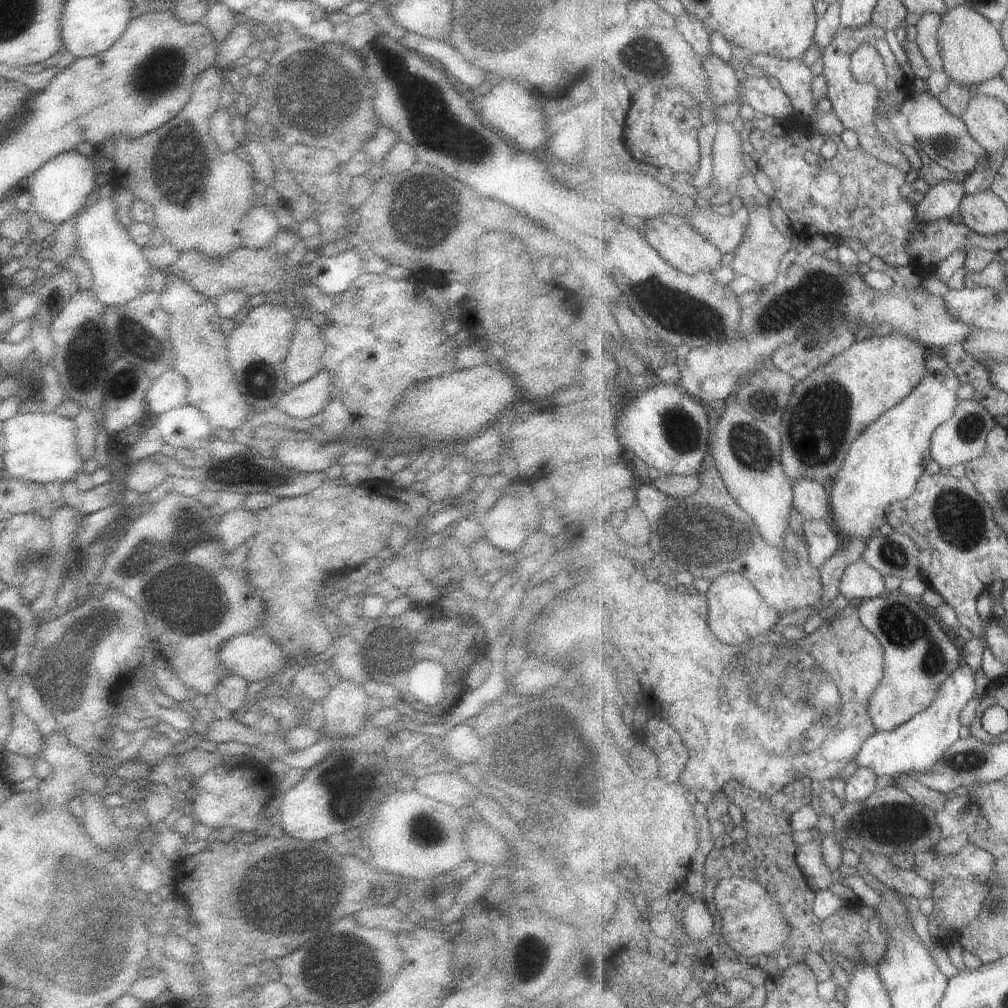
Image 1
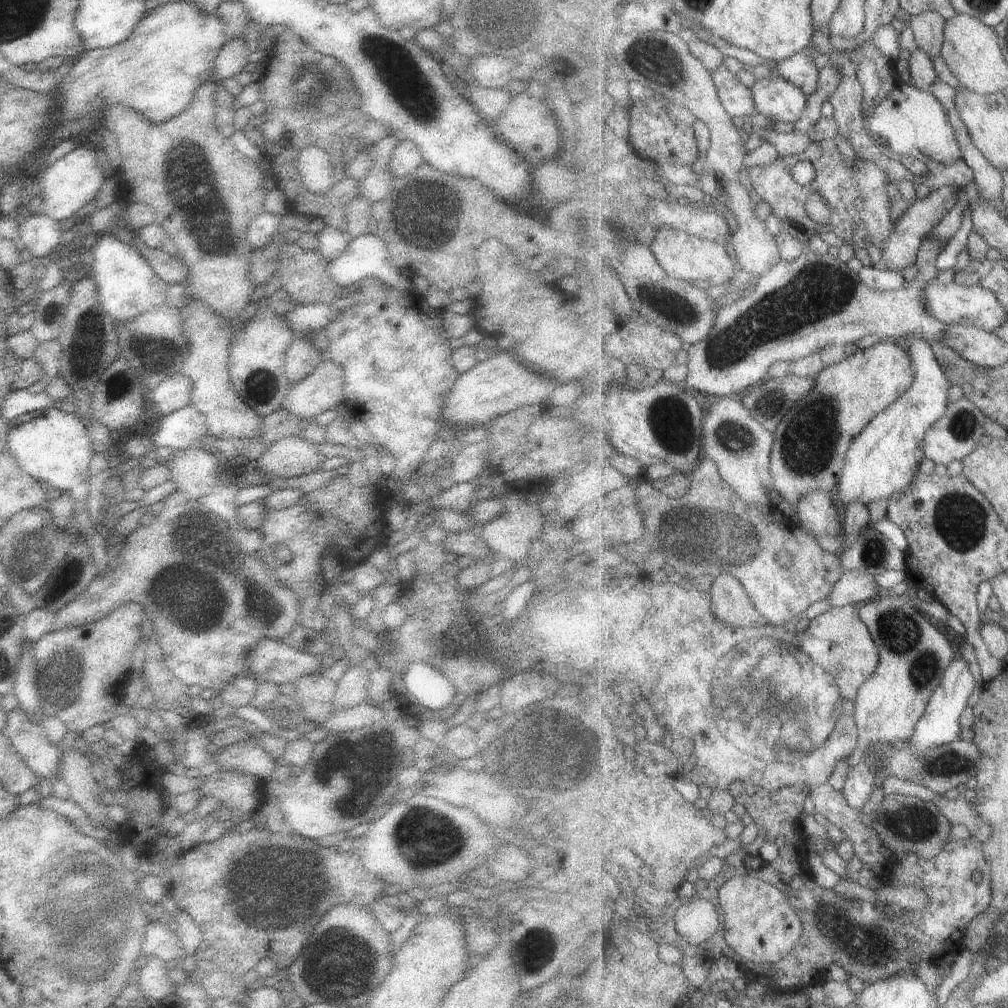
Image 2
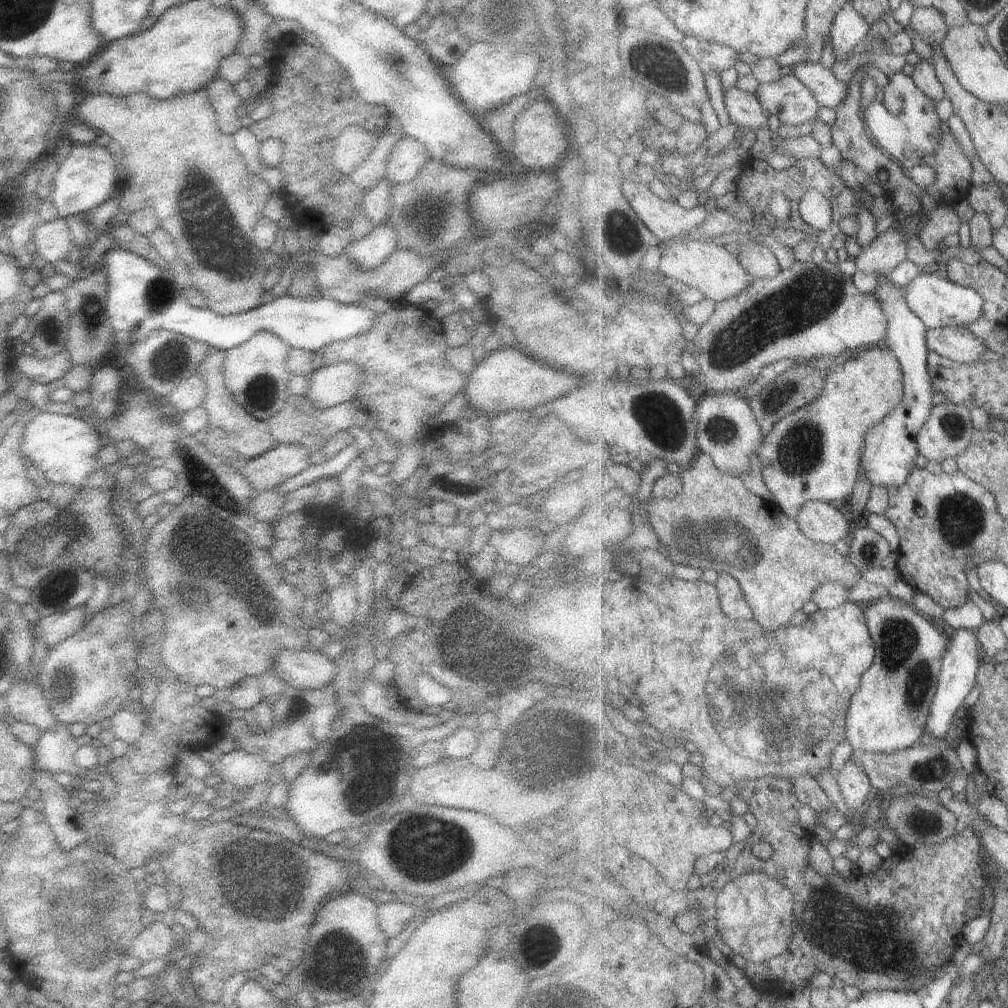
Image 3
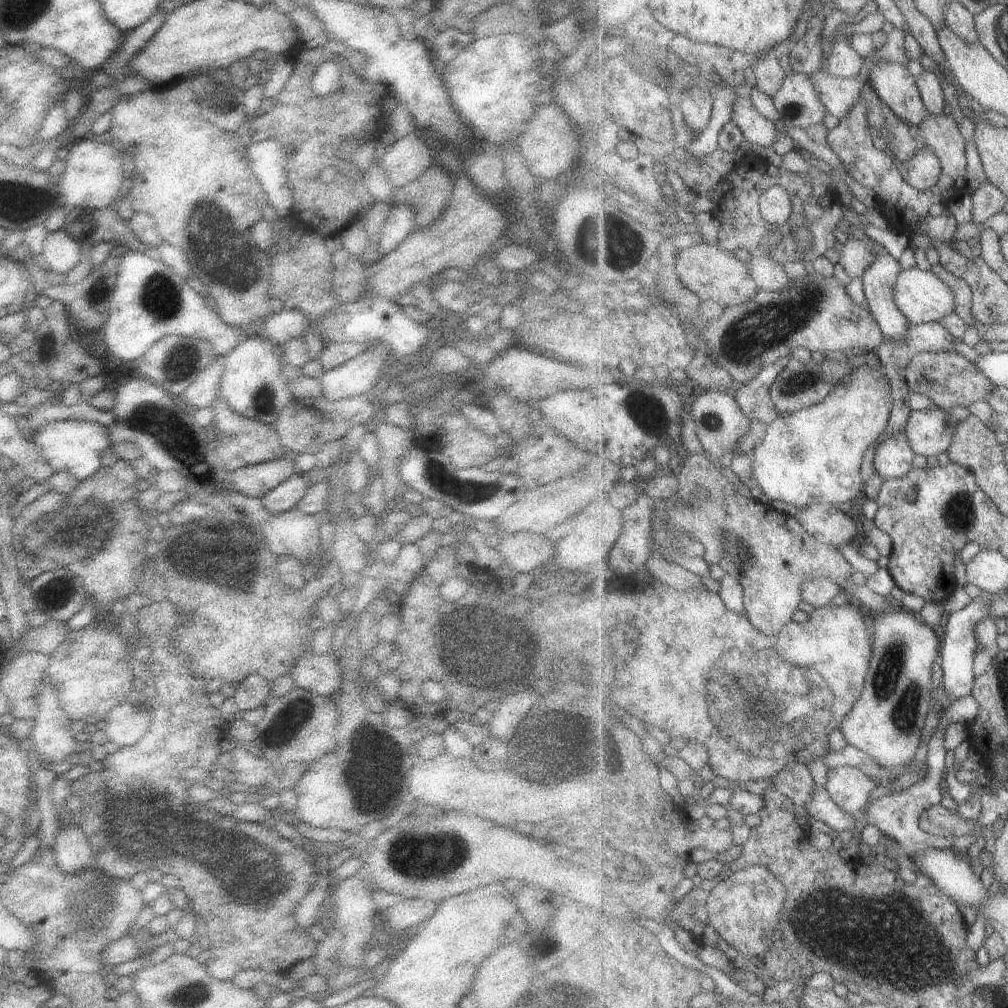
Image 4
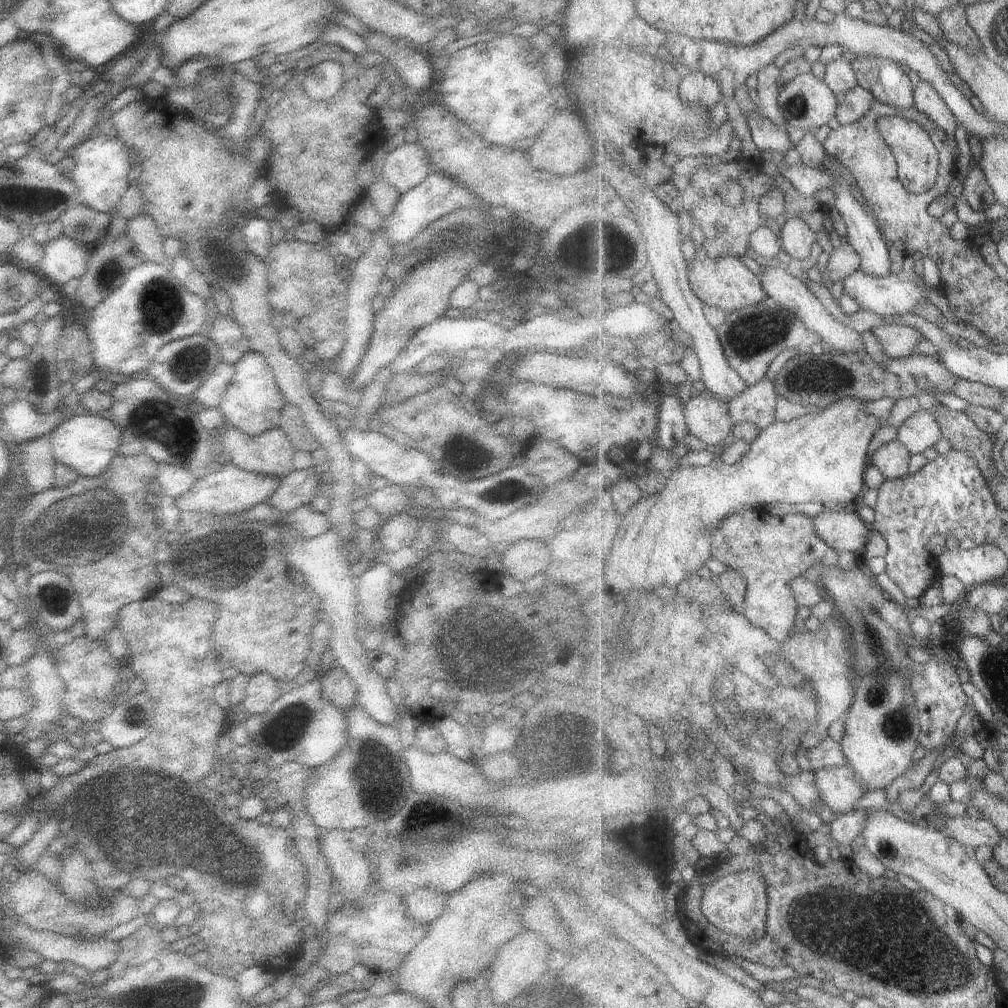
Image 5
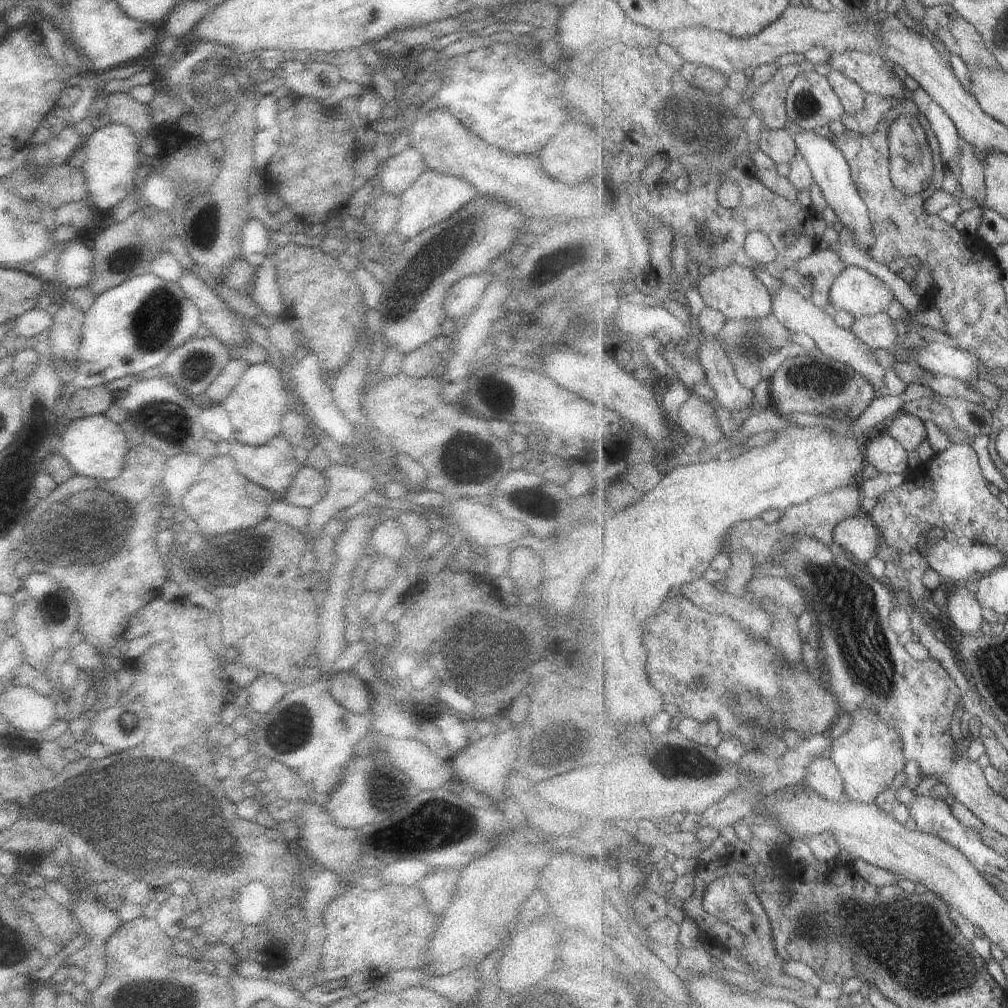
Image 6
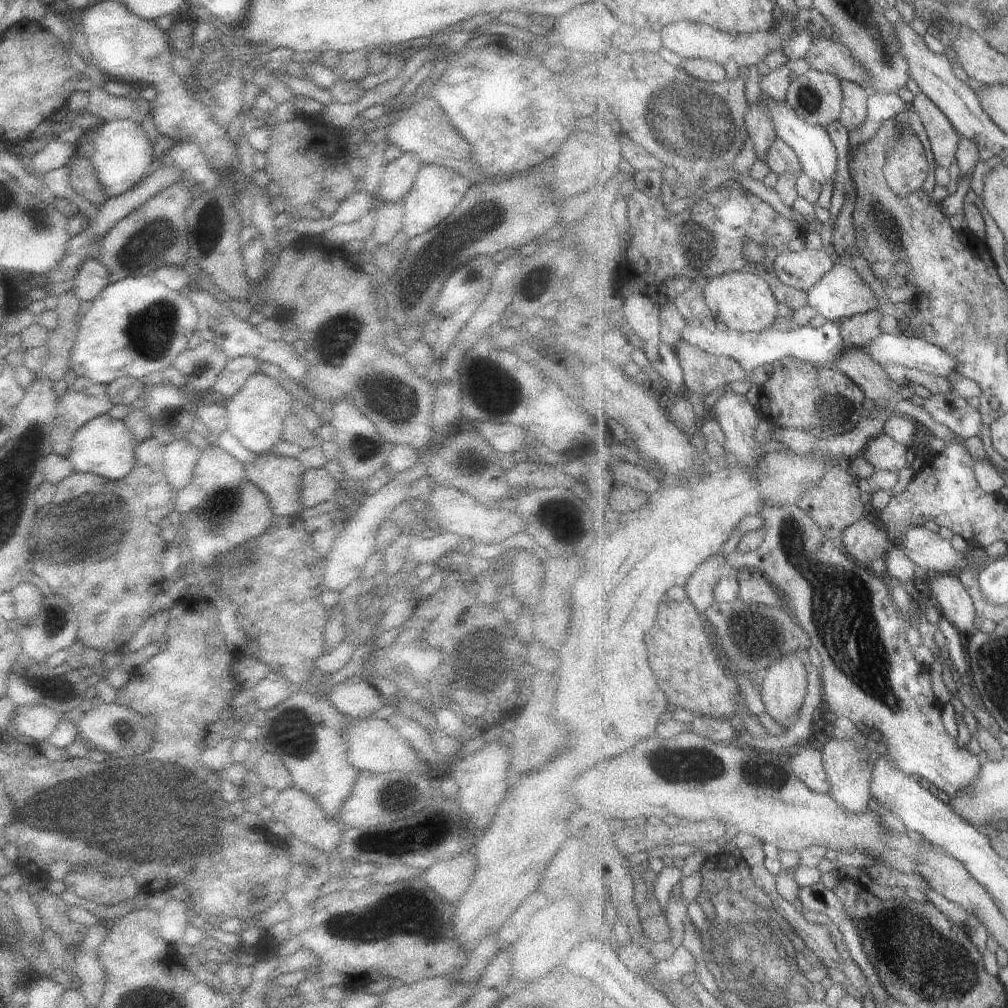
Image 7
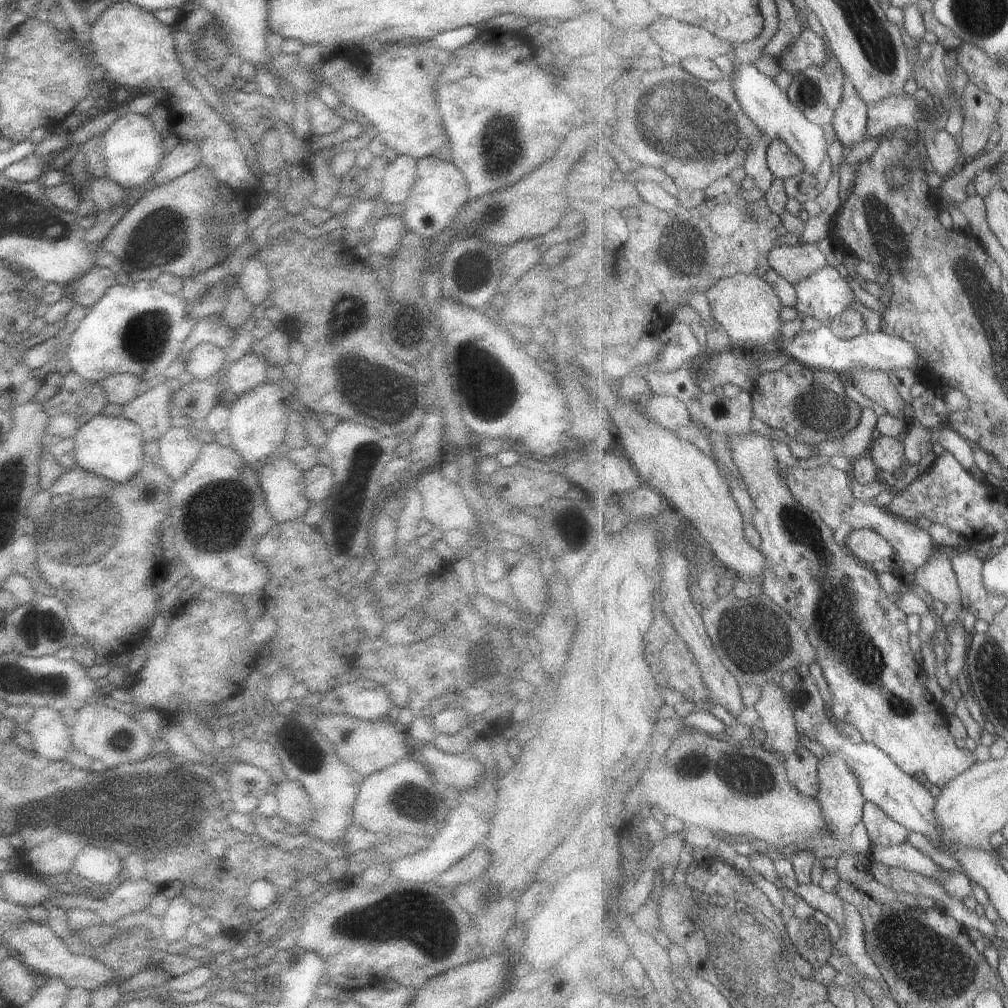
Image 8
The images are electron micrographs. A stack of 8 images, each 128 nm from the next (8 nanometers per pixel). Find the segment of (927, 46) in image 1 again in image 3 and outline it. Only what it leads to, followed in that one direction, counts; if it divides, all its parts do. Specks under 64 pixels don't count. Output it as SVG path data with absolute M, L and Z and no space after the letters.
M935 7L913 8L909 28L933 47L942 44L950 29L943 13Z

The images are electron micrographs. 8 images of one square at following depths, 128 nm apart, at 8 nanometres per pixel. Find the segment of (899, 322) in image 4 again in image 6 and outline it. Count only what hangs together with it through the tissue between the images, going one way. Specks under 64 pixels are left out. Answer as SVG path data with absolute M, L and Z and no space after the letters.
M804 129L795 134L795 144L797 144L798 152L805 156L805 162L811 168L812 181L822 190L826 203L836 214L837 220L853 230L853 236L857 238L857 244L863 246L863 250L869 250L875 244L877 236L873 234L867 204L860 196L849 162L845 159L843 152L835 146L831 136L821 137L815 131Z

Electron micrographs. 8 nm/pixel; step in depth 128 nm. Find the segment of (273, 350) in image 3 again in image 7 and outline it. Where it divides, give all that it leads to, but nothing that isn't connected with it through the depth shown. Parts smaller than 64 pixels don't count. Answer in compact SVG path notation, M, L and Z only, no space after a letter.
M261 371L254 372L249 380L232 396L224 402L228 418L228 432L231 433L247 450L260 455L274 449L274 445L281 441L283 421L291 413L292 396L273 378Z

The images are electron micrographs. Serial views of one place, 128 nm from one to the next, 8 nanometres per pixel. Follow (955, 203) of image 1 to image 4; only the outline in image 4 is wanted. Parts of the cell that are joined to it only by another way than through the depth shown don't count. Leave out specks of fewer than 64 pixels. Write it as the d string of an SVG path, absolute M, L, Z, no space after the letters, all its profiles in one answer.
M849 236L843 245L838 263L851 279L862 277L863 273L876 262L878 255L884 250L883 245L870 237L859 240L859 238Z

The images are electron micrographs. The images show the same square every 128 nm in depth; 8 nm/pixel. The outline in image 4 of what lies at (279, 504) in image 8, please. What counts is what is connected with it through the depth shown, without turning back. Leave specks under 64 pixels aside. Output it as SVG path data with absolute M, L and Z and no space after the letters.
M219 394L211 403L214 412L215 426L217 430L225 430L229 438L239 440L239 456L247 462L248 465L264 463L287 453L286 448L281 444L277 433L270 424L265 424L255 419L247 418L233 410L226 400Z

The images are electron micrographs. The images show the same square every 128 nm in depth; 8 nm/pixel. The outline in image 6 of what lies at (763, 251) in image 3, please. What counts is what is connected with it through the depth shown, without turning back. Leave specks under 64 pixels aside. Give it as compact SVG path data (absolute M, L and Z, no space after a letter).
M779 283L779 286L779 290L775 294L772 294L772 314L779 320L779 324L783 324L792 333L803 332L811 336L817 344L817 349L821 350L821 353L829 356L829 358L843 362L845 366L849 366L851 370L855 370L855 373L865 376L871 382L871 386L879 393L880 388L883 389L886 370L877 362L873 350L867 344L863 344L861 340L857 339L857 336L853 332L849 332L849 329L837 326L834 316L829 316L825 310L817 308L813 304L812 299L805 299L803 294L795 292L795 288L789 288L785 284Z

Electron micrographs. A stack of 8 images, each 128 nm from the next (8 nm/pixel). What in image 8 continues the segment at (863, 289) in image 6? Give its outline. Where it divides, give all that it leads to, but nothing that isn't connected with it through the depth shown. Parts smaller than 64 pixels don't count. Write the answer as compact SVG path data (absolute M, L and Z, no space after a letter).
M832 266L816 270L808 279L798 282L795 288L797 311L804 316L812 316L822 325L843 315L857 302L849 281Z

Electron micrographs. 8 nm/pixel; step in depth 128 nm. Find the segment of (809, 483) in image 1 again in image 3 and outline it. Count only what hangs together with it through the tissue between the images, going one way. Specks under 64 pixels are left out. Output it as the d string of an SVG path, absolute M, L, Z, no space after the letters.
M809 501L801 508L796 521L801 530L818 543L839 542L849 534L849 522L833 504L823 501Z

